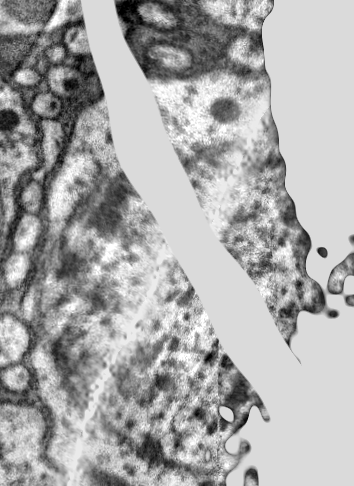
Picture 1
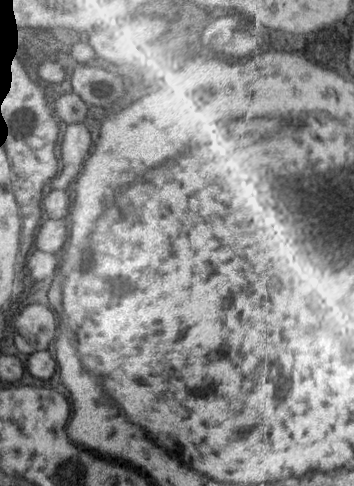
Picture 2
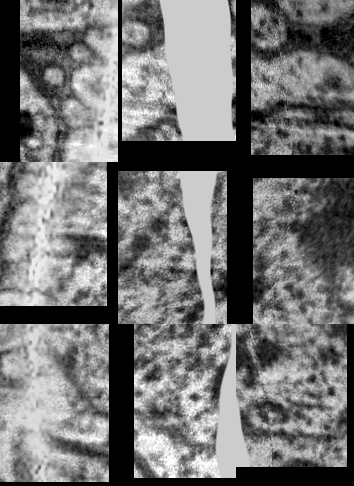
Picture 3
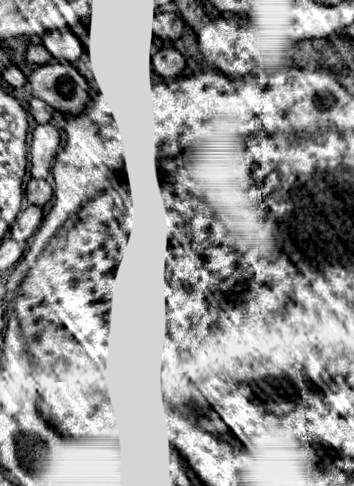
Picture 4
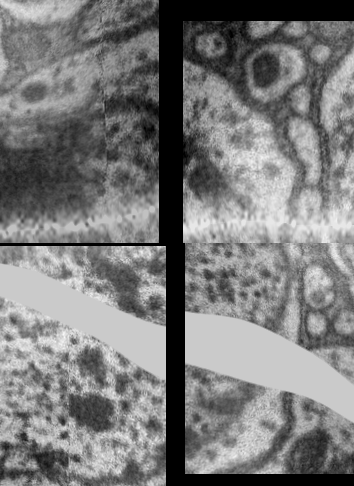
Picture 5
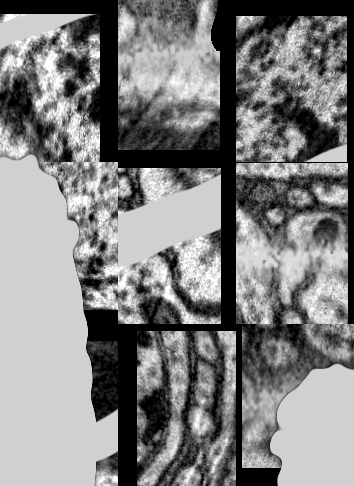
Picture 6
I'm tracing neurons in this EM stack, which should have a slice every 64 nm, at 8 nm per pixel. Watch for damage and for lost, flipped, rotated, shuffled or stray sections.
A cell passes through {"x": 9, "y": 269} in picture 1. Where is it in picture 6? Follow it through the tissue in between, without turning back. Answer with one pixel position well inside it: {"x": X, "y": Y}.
{"x": 201, "y": 423}

